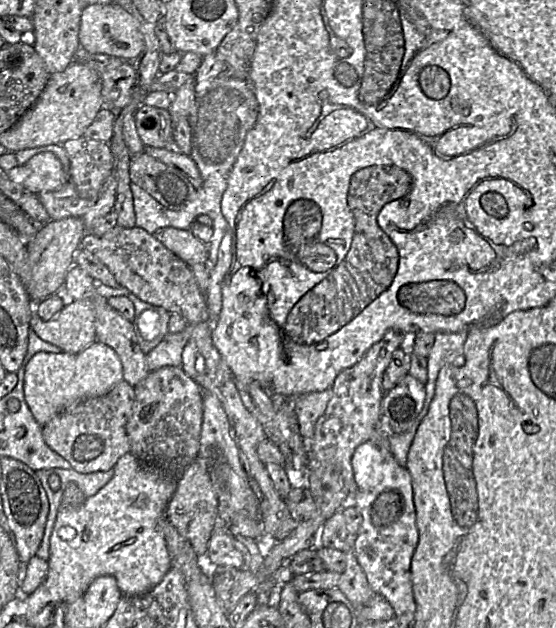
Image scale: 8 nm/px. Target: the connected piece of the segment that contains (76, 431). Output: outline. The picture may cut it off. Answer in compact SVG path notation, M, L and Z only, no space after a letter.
M123 379L107 394L87 399L54 416L42 427L43 439L77 472L108 471L115 466L121 456L130 452L126 424L134 400L134 387Z

